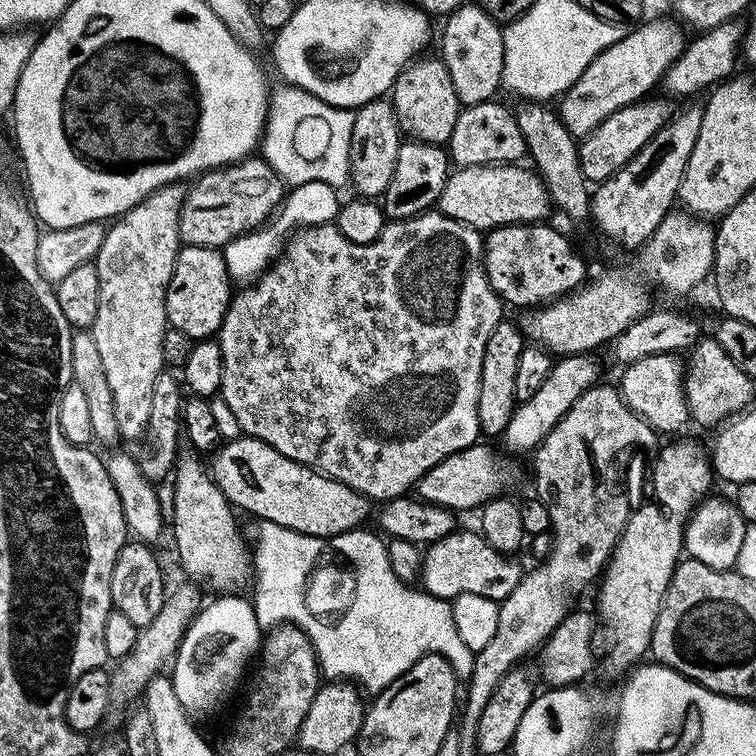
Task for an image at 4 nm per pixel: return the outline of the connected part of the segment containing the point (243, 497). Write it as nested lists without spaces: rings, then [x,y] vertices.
[[[237,435],[237,440],[221,443],[215,452],[211,453],[210,471],[218,490],[226,494],[226,498],[232,504],[233,509],[241,513],[249,512],[256,516],[257,521],[269,520],[278,526],[297,531],[298,534],[330,537],[346,534],[347,531],[359,529],[368,515],[373,515],[374,504],[367,496],[363,496],[358,490],[346,486],[340,480],[332,476],[326,476],[317,472],[315,468],[308,468],[305,464],[294,462],[286,458],[286,454],[278,454],[274,446],[270,446],[261,440],[255,440],[253,436]]]

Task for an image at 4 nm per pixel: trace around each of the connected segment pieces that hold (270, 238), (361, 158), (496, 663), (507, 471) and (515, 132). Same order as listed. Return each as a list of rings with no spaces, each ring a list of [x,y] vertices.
[[[306,182],[295,185],[292,192],[283,197],[278,211],[267,222],[258,228],[253,228],[250,232],[244,232],[238,238],[234,238],[230,243],[225,244],[222,251],[226,270],[233,281],[244,280],[251,282],[265,272],[275,261],[276,257],[284,251],[285,243],[293,232],[310,228],[314,224],[327,224],[335,221],[340,212],[342,203],[341,197],[336,197],[337,189],[326,182]]]
[[[386,98],[372,100],[358,108],[354,114],[354,127],[350,136],[349,183],[363,199],[381,197],[394,174],[398,150],[402,143],[402,133],[397,126],[397,115],[391,101]]]
[[[600,382],[586,389],[582,398],[578,398],[578,402],[574,402],[574,406],[566,410],[554,430],[550,430],[550,434],[546,434],[546,438],[534,450],[531,459],[533,458],[532,472],[536,475],[535,495],[546,506],[546,510],[550,510],[552,548],[548,556],[535,565],[537,568],[533,572],[525,571],[518,586],[510,590],[505,600],[499,601],[498,626],[495,627],[494,636],[480,652],[475,653],[473,672],[466,680],[468,701],[465,704],[463,701],[462,715],[458,720],[461,753],[476,752],[478,718],[482,718],[482,710],[490,699],[490,694],[494,694],[494,686],[498,686],[498,682],[502,682],[502,678],[506,678],[506,674],[519,665],[516,664],[519,660],[532,651],[535,653],[543,645],[549,634],[568,615],[568,603],[571,602],[572,595],[582,591],[590,580],[595,581],[603,573],[630,515],[628,496],[624,493],[626,477],[620,473],[620,468],[633,463],[632,452],[655,453],[658,448],[656,440],[656,431],[641,416],[634,414],[630,406],[626,406],[620,396],[619,387],[612,385],[611,388],[610,385]]]
[[[477,442],[466,450],[458,450],[458,454],[450,454],[450,458],[442,458],[438,466],[430,466],[430,470],[426,470],[426,474],[422,474],[420,481],[414,485],[414,492],[428,504],[437,504],[463,514],[471,508],[479,510],[497,496],[505,495],[515,476],[515,470],[506,461],[499,460],[484,442]]]
[[[493,98],[486,102],[461,107],[458,122],[454,122],[454,134],[450,134],[446,145],[451,163],[456,168],[487,164],[515,164],[525,159],[524,138],[513,109],[508,109],[498,101],[499,99]]]

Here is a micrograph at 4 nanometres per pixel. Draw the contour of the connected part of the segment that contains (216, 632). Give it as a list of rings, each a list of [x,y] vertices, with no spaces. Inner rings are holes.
[[[240,594],[217,595],[213,604],[205,603],[200,611],[196,613],[195,623],[200,624],[201,642],[204,644],[220,643],[220,648],[224,652],[187,652],[187,650],[181,650],[174,657],[174,663],[171,665],[171,668],[173,668],[170,668],[174,694],[178,694],[178,702],[182,702],[184,709],[193,717],[198,718],[198,716],[206,715],[207,712],[218,711],[231,698],[232,691],[239,686],[244,671],[246,671],[246,676],[254,660],[253,654],[259,653],[262,643],[262,629],[255,617],[253,601],[248,598],[243,600],[242,597],[243,595]]]

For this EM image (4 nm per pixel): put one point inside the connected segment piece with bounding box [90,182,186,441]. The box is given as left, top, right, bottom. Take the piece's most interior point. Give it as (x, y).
(135, 263)

